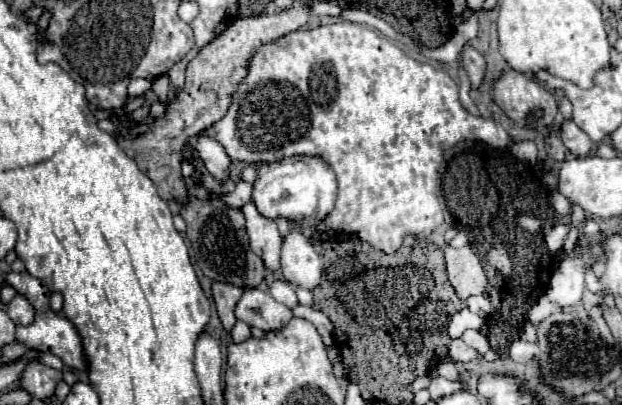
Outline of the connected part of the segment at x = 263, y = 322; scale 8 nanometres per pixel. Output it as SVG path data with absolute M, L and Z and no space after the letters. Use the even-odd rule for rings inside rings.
M246 289L236 305L236 319L262 331L278 331L292 317L286 305L274 301L272 295L262 289Z

